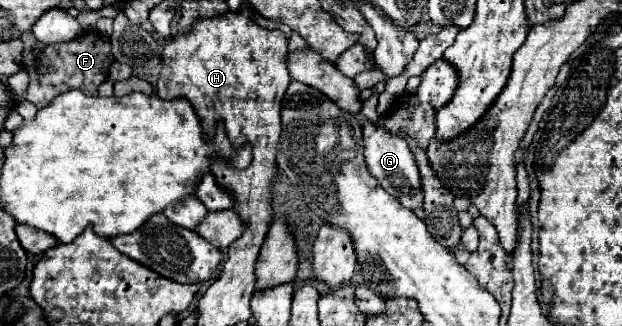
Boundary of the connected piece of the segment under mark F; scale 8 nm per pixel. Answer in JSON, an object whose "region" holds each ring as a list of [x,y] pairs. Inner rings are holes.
{"region":[[[84,30],[80,36],[76,36],[70,42],[62,42],[62,44],[40,44],[36,42],[34,34],[20,34],[22,42],[24,42],[24,70],[30,76],[28,82],[28,90],[26,90],[26,100],[30,100],[36,108],[44,108],[50,104],[50,100],[54,100],[58,94],[62,94],[64,90],[82,90],[88,96],[94,96],[98,86],[108,78],[108,70],[110,64],[114,62],[112,56],[112,44],[108,38],[102,36],[102,32],[94,30]]]}

